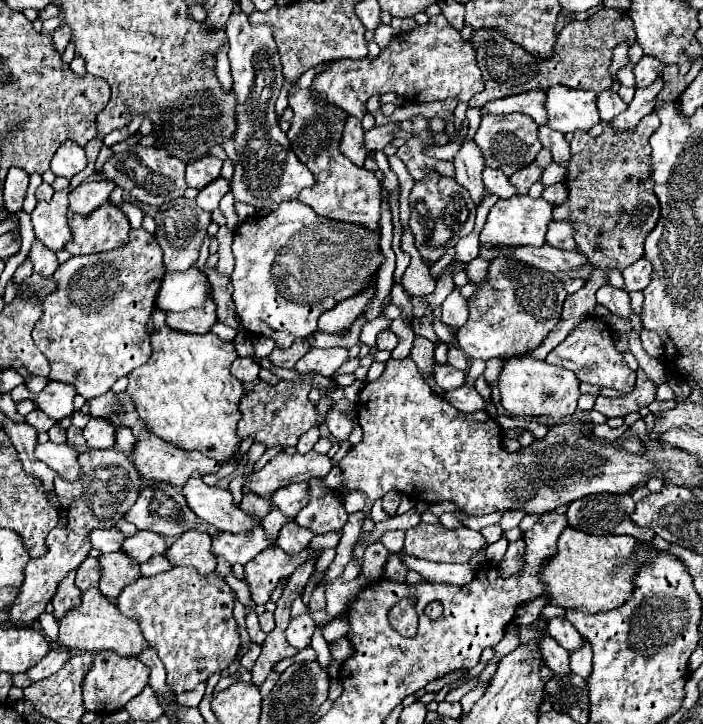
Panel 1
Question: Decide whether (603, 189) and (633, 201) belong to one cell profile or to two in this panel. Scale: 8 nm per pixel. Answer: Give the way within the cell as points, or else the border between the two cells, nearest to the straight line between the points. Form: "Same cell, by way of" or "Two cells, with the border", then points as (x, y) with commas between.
Same cell, by way of (619, 194)

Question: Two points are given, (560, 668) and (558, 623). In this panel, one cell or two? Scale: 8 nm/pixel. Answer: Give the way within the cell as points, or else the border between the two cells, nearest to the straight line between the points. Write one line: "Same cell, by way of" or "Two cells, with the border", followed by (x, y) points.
Two cells, with the border (546, 634), (554, 638), (554, 640), (556, 640), (556, 642), (558, 642), (558, 644), (562, 646), (562, 648), (565, 648), (570, 653)

